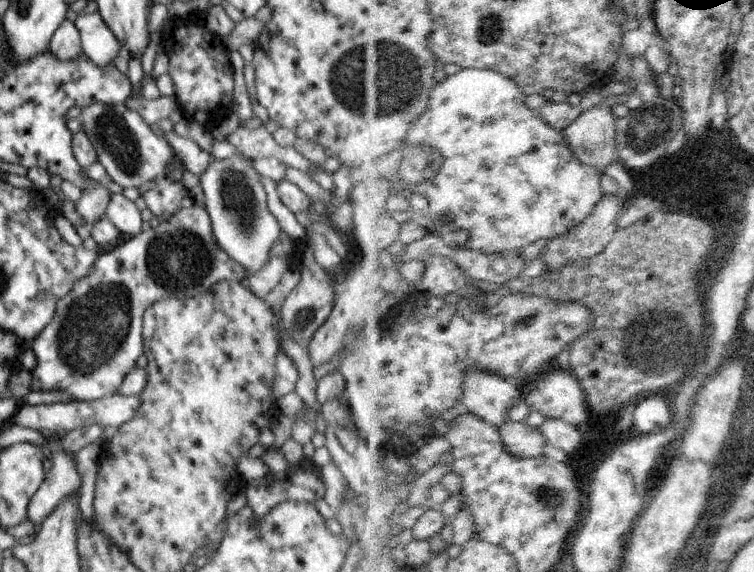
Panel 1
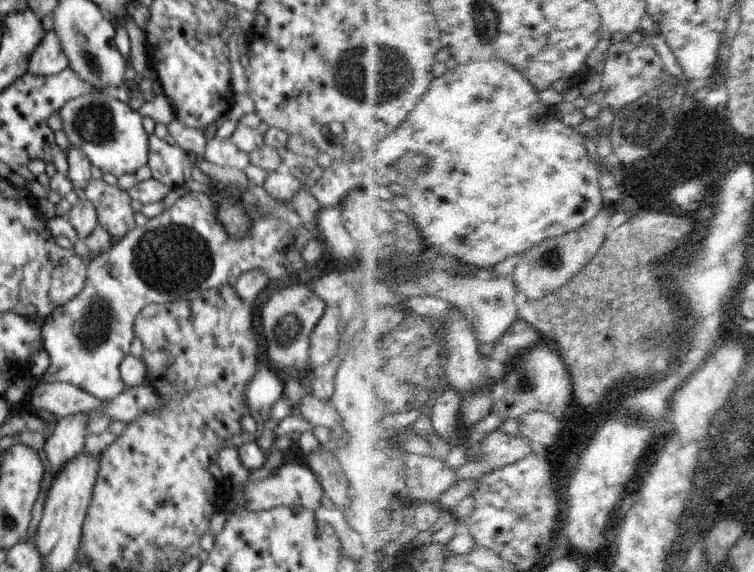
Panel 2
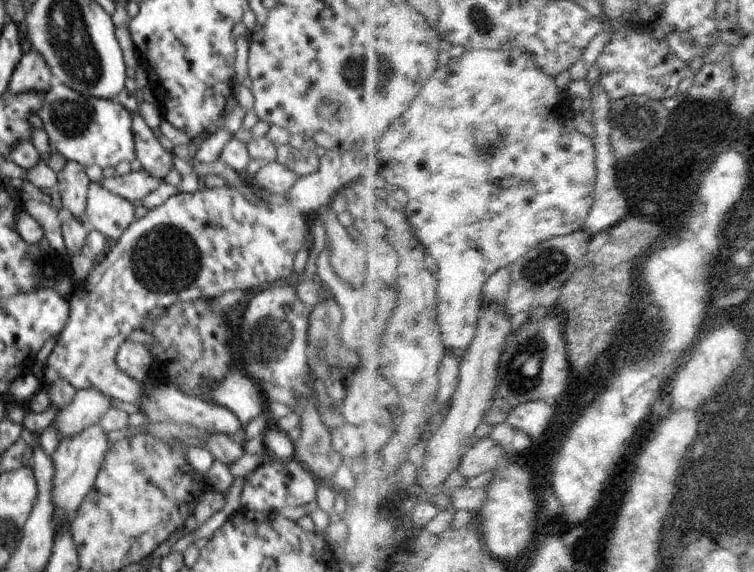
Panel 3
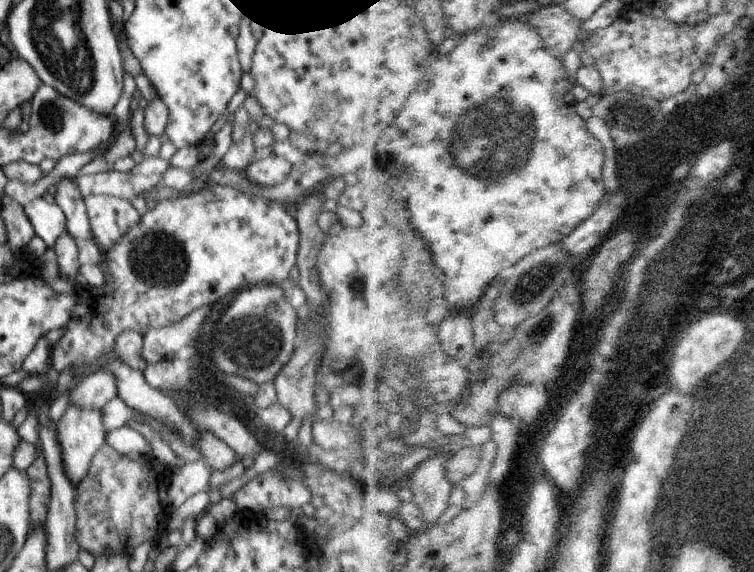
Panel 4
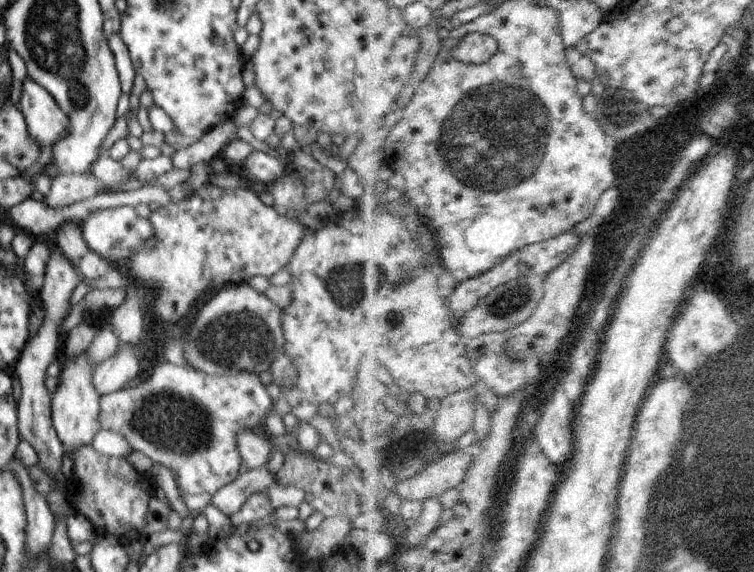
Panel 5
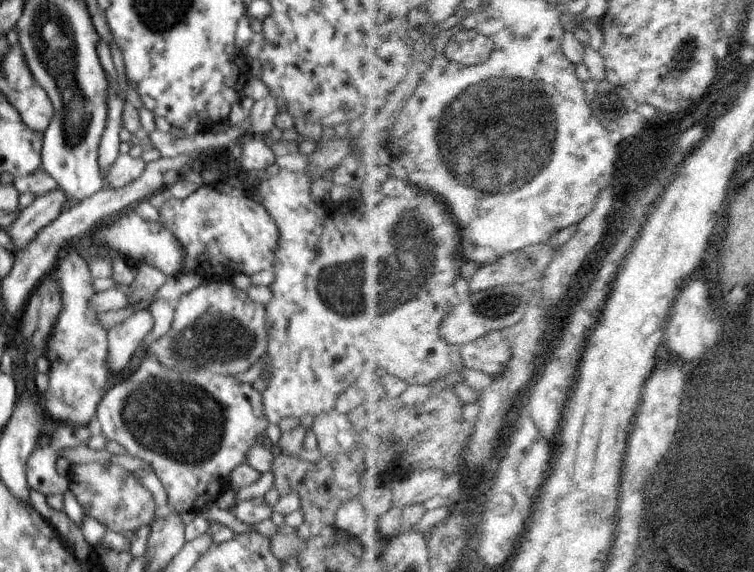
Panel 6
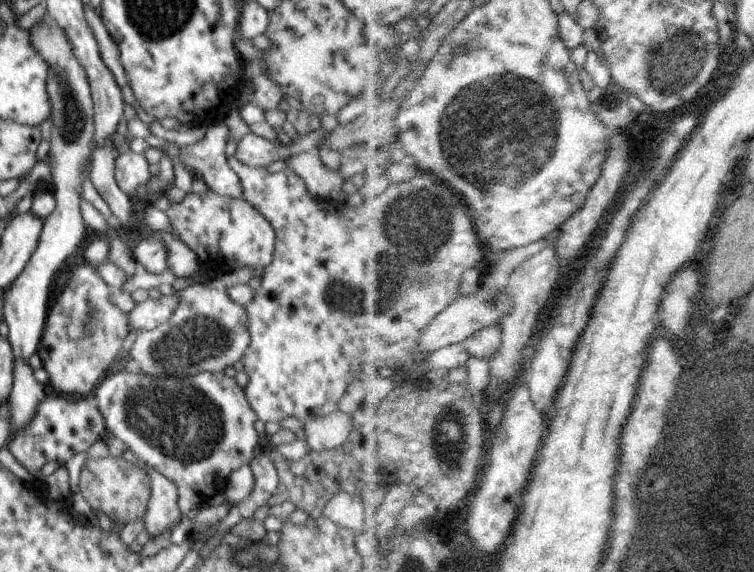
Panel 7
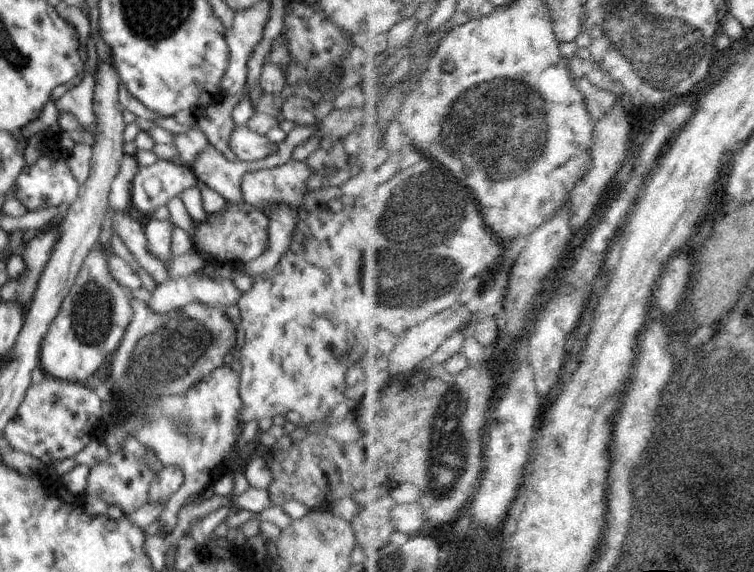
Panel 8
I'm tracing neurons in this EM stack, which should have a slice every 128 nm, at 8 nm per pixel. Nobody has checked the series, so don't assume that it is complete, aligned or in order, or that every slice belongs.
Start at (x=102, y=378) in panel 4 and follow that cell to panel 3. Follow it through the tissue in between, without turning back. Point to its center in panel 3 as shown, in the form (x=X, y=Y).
(x=89, y=406)

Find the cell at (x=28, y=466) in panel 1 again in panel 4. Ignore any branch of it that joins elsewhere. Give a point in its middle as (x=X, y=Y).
(x=0, y=532)

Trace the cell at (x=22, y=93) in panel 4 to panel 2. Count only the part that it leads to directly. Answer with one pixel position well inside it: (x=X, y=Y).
(x=48, y=59)

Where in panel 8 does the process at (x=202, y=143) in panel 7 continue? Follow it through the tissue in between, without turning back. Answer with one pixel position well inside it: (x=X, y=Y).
(x=212, y=169)

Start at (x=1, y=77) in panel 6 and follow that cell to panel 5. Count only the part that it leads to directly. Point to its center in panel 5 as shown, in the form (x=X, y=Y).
(x=44, y=120)

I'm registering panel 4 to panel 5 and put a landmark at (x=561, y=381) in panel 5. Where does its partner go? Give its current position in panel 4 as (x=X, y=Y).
(x=561, y=381)

